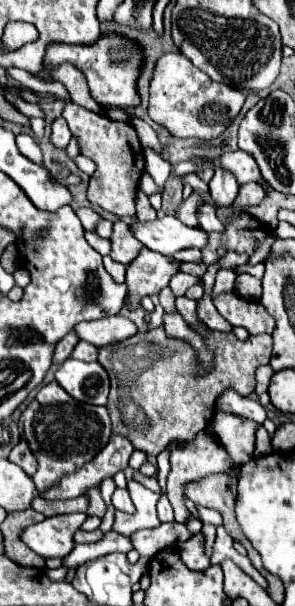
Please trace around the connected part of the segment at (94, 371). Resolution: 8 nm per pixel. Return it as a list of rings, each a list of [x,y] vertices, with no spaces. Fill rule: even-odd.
[[[67,359],[57,371],[55,381],[77,401],[105,405],[109,395],[109,377],[99,363]]]

